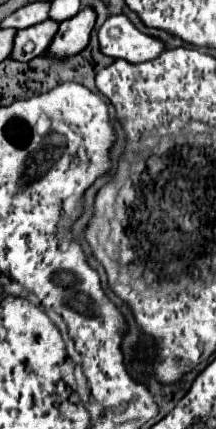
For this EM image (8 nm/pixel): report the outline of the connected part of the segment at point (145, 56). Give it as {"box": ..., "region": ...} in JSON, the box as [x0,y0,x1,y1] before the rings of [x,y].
{"box":[97,16,163,64],"region":[[[109,16],[97,32],[99,50],[115,60],[141,64],[157,58],[163,52],[163,42],[139,32],[127,16]]]}

